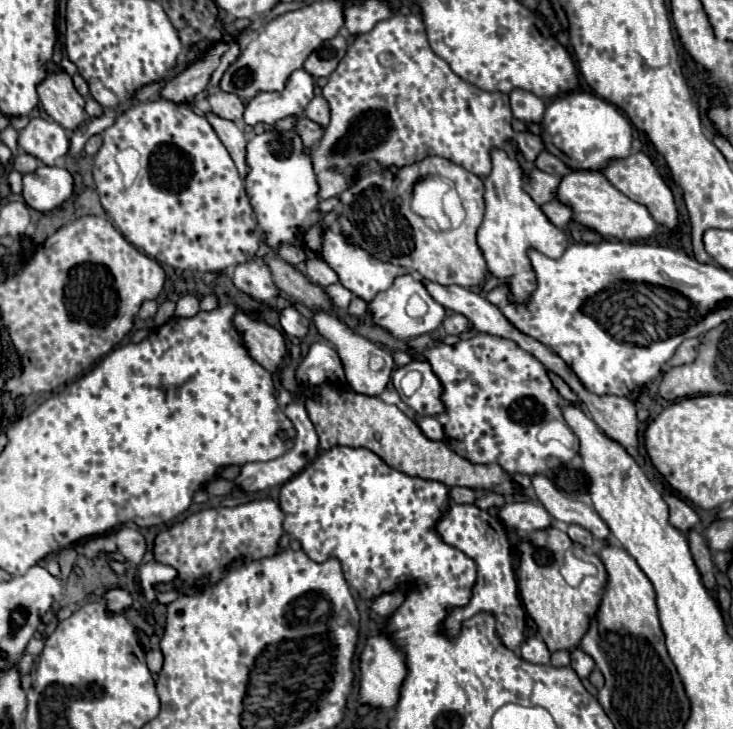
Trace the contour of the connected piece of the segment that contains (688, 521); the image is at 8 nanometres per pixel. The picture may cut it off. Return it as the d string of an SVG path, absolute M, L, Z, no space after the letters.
M663 491L663 499L665 499L665 503L669 505L669 511L671 511L671 519L669 519L671 525L675 525L681 533L687 533L699 521L697 513L677 495Z

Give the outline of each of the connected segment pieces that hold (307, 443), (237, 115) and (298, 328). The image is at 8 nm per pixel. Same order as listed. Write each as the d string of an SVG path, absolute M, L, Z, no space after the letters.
M301 389L295 391L293 403L289 403L289 405L285 407L285 415L289 417L289 421L293 423L293 429L295 429L293 447L291 447L285 455L281 455L281 457L277 457L277 459L273 459L273 461L265 461L265 463L245 463L245 465L241 467L241 471L239 471L239 475L235 477L233 487L239 485L241 491L255 493L255 491L263 491L263 489L269 489L269 487L275 487L275 485L283 485L285 481L289 481L293 475L297 475L307 463L311 463L311 461L317 457L317 443L319 443L319 439L317 439L317 433L315 433L315 429L313 429L313 423L311 423L309 417L307 417L307 411L305 411L305 407L303 407Z
M227 91L211 93L209 95L209 105L211 105L213 113L217 113L219 117L229 119L229 121L241 121L243 111L245 111L243 101L237 95L227 93Z
M289 305L281 313L281 327L289 337L303 339L307 335L307 331L309 331L309 319L303 317L293 305Z

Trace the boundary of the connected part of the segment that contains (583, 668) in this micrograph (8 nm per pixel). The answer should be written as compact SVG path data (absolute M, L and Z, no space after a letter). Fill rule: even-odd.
M573 647L573 649L571 649L571 667L575 669L575 673L577 673L581 679L585 679L585 677L589 677L589 673L593 671L595 663L593 663L593 659L591 659L589 655L585 655L585 651L581 651L579 647Z

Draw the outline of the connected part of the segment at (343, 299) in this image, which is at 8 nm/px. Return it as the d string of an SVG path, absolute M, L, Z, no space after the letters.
M335 283L335 285L325 287L325 293L327 293L327 297L329 297L329 301L331 301L333 307L337 307L341 311L347 311L349 301L353 297L353 293L349 289L345 289L341 283Z

